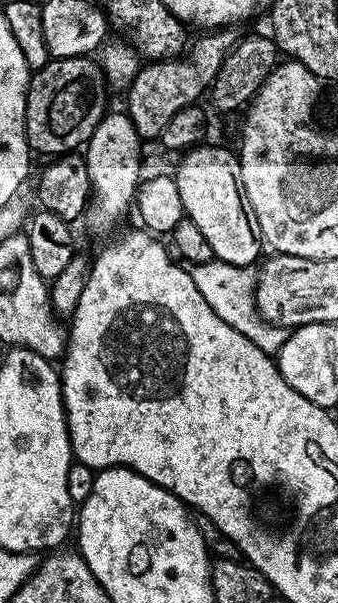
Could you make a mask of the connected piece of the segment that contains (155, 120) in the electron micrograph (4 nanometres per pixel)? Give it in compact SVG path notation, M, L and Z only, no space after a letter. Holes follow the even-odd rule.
M229 27L220 31L209 31L197 42L192 42L184 59L166 59L149 61L138 68L133 82L129 84L124 108L127 110L135 131L143 139L160 138L161 132L170 122L171 117L183 111L189 105L197 105L203 94L216 79L224 57L235 44L234 30ZM193 49L193 50L192 50ZM189 57L189 58L188 58ZM186 60L186 61L185 61Z

